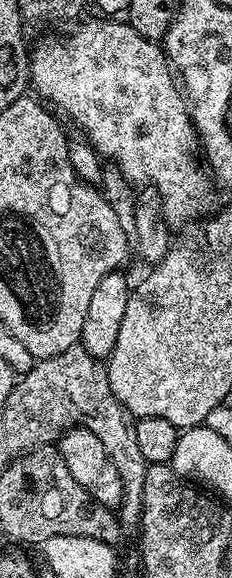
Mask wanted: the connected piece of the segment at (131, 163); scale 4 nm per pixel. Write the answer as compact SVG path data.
M98 17L98 18L99 18L99 19L91 19L91 20L89 20L89 21L88 21L88 23L83 23L83 22L80 22L80 23L79 23L79 24L78 24L78 25L75 25L75 26L79 26L79 25L80 25L80 27L75 27L75 28L73 28L73 29L72 29L72 31L71 31L71 32L69 32L69 33L68 33L68 35L67 35L67 36L65 36L65 37L64 37L64 39L62 39L62 37L61 37L61 36L59 36L59 35L47 35L47 36L45 36L45 37L44 37L44 39L43 39L43 40L41 40L41 41L40 41L40 43L39 43L39 44L37 44L37 45L36 45L36 47L35 47L35 45L34 45L34 46L32 46L32 47L31 47L31 48L30 48L30 86L31 86L31 87L32 87L32 88L34 88L34 89L35 89L35 87L36 87L36 89L37 89L37 90L39 90L39 92L37 92L37 95L38 95L38 98L39 98L39 99L40 99L40 100L43 100L43 101L48 101L48 100L47 100L47 99L51 99L51 103L52 103L52 104L51 104L51 103L50 103L50 106L51 106L51 107L52 107L52 108L55 108L55 107L60 107L60 109L61 109L61 110L63 110L63 111L64 111L64 113L65 113L65 114L67 114L67 115L68 115L68 117L69 117L69 118L71 118L71 119L72 119L72 121L73 121L73 122L75 122L75 123L76 123L76 125L77 125L77 126L79 126L79 127L80 127L80 129L81 129L81 130L83 130L83 135L82 135L82 138L83 138L83 139L84 139L84 140L86 140L86 142L88 142L88 143L90 143L90 144L91 144L91 146L92 146L92 147L94 147L94 148L95 148L95 151L96 151L96 153L97 153L97 154L99 154L99 156L100 156L100 157L102 157L102 158L103 158L103 159L104 159L104 160L107 160L107 159L109 159L109 160L107 160L107 161L110 161L110 162L111 162L111 163L112 163L112 164L114 164L114 166L116 166L116 167L118 167L118 168L119 168L119 171L120 171L120 173L121 173L121 174L123 174L123 175L124 175L124 177L125 177L125 178L126 178L126 179L127 179L127 180L128 180L128 182L129 182L129 183L130 183L130 184L132 184L132 185L139 185L139 183L152 183L152 185L153 185L153 186L155 186L155 191L156 191L156 192L155 192L155 191L154 191L154 194L155 194L155 195L156 195L156 196L157 196L157 198L158 198L158 200L159 200L159 203L160 203L160 205L162 205L162 207L163 207L163 218L164 218L164 219L166 219L166 220L167 220L167 222L168 222L168 224L171 224L171 225L176 225L176 224L175 224L175 223L183 223L183 222L185 222L185 221L186 221L186 219L191 219L191 218L193 218L193 217L194 217L194 215L199 215L199 214L201 214L201 213L202 213L202 211L203 211L203 210L205 210L205 209L206 209L206 207L207 207L207 203L211 203L211 202L213 202L213 201L214 201L214 199L215 199L215 195L214 195L214 193L213 193L213 192L211 192L211 183L212 183L212 180L211 180L211 179L210 179L210 178L208 178L208 176L207 176L207 175L206 175L206 174L205 174L205 171L204 171L204 168L203 168L203 167L202 167L202 166L200 166L200 167L201 167L201 168L199 168L199 167L198 167L198 165L197 165L197 164L195 164L195 159L194 159L194 157L193 157L193 156L191 156L191 154L193 154L193 153L194 153L194 151L195 151L195 154L196 154L196 151L197 151L197 136L196 136L196 134L195 134L195 122L193 122L193 120L191 120L191 112L190 112L190 110L189 110L189 104L188 104L188 102L187 102L187 100L186 100L186 98L185 98L185 96L184 96L184 94L183 94L183 92L182 92L182 90L181 90L181 87L180 87L180 84L179 84L179 83L178 83L178 82L177 82L177 79L176 79L176 76L175 76L175 75L174 75L174 74L173 74L173 71L172 71L172 68L171 68L171 67L170 67L170 66L169 66L169 64L168 64L168 62L167 62L167 57L166 57L166 54L165 54L165 52L164 52L164 50L163 50L163 48L162 48L162 46L160 46L160 44L159 44L159 43L158 43L158 42L156 42L156 40L153 40L153 39L146 39L146 38L145 38L145 37L141 37L141 33L137 33L137 29L133 29L133 28L132 28L132 27L131 27L131 24L130 24L130 23L128 23L128 22L126 22L126 21L120 21L120 20L119 20L119 19L118 19L118 18L115 18L115 17Z

